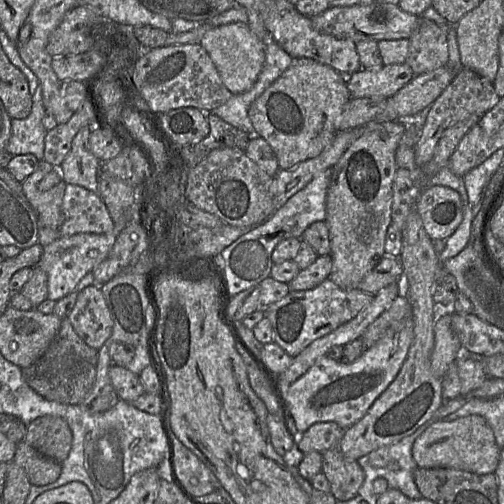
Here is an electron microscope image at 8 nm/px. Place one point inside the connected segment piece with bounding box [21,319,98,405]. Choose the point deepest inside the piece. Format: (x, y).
(66, 372)

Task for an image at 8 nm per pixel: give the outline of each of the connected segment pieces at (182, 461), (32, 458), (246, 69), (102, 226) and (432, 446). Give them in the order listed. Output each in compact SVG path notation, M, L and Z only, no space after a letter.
M176 436L173 444L175 473L188 492L200 497L223 487L213 471Z
M24 441L17 444L13 461L23 468L34 486L51 484L61 475L62 463L40 454Z
M236 22L209 29L200 45L213 61L224 85L234 94L247 92L256 82L266 58L266 45L250 30L247 23Z
M67 184L62 202L63 222L60 237L79 233L105 234L113 231L114 222L98 195L84 187Z
M469 415L452 421L434 421L415 440L412 457L418 467L452 468L483 475L495 472L500 461L500 449L485 418Z

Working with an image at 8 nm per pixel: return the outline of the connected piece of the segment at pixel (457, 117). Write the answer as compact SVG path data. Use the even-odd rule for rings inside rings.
M467 68L461 69L429 107L421 129L420 138L415 146L415 162L417 166L423 169L424 166L431 161L442 134L449 127L473 115L483 116L490 111L500 99L494 89L493 83L472 70Z

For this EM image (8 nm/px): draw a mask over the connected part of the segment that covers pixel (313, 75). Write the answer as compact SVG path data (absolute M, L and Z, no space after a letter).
M301 58L294 59L293 63L288 67L250 106L248 111L248 117L252 127L254 128L256 134L264 138L271 148L273 149L280 169L289 169L290 167L308 160L313 159L319 156L324 149L332 142L334 136L336 135L335 131L335 120L340 116L344 106L350 99L350 93L347 88L347 76L337 72L332 67L319 63L316 60Z

